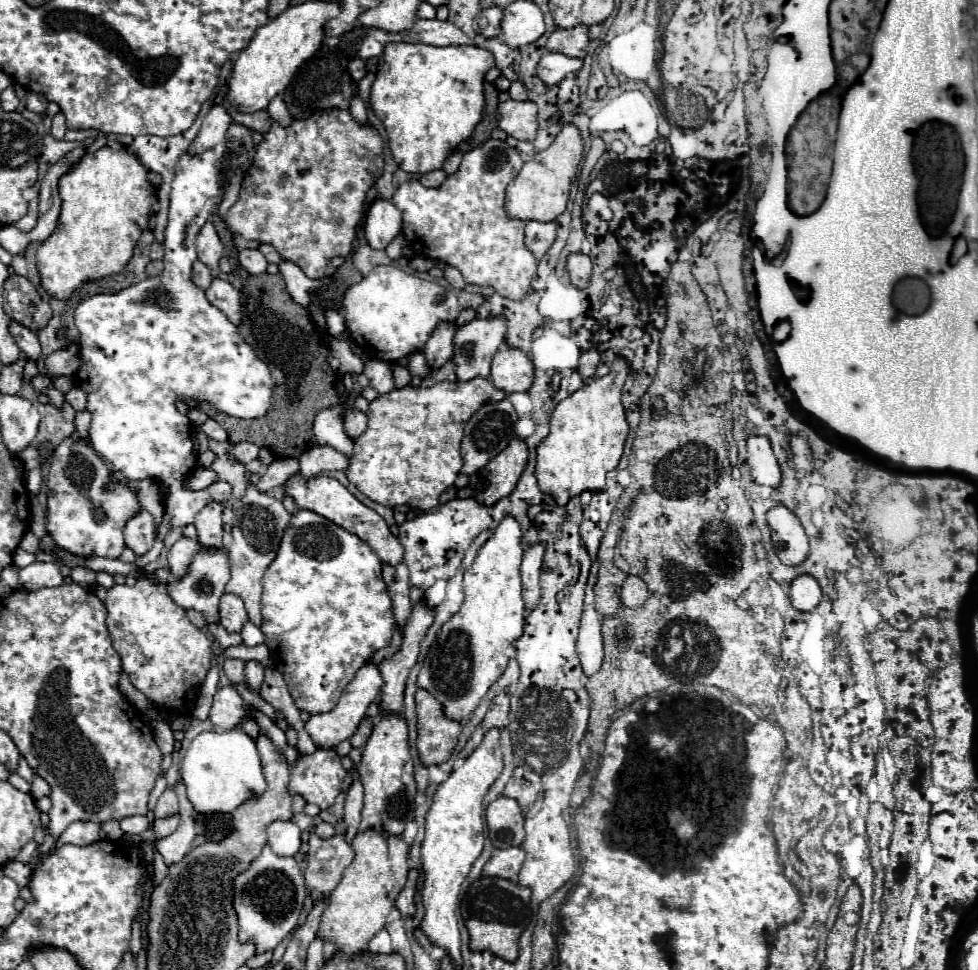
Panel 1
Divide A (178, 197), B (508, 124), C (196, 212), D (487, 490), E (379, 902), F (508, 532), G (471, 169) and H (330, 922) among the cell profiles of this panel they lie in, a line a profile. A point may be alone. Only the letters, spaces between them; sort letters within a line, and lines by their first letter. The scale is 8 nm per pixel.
A C
B
D
E H
F
G

